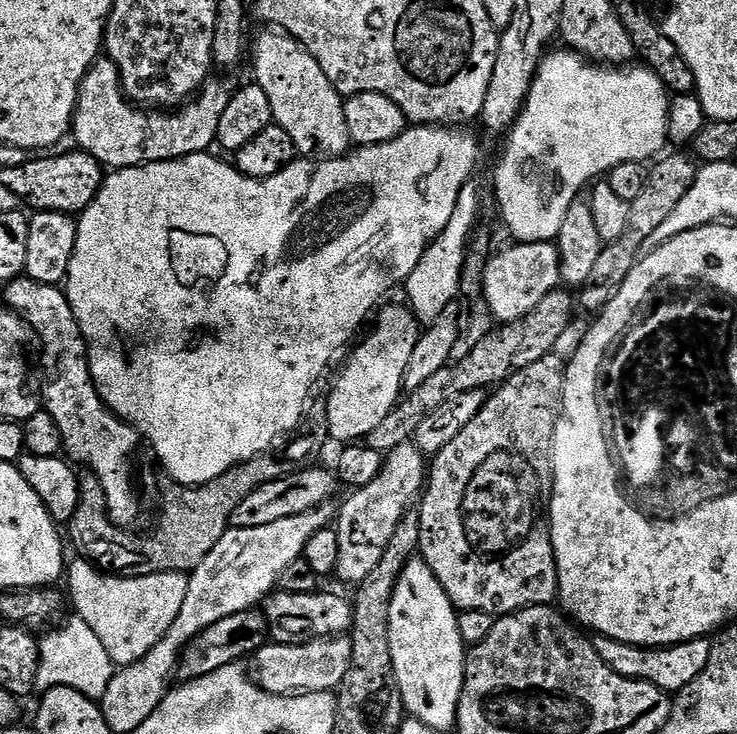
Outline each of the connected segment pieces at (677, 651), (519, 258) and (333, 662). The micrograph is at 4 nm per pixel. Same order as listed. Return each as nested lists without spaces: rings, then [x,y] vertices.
[[[599,634],[591,637],[594,650],[618,674],[622,674],[631,680],[645,680],[654,686],[658,686],[663,692],[675,694],[681,692],[702,670],[706,670],[706,662],[710,662],[710,650],[712,640],[701,638],[698,640],[687,640],[681,644],[670,644],[667,648],[639,648],[636,644],[618,642],[609,636]]]
[[[555,243],[511,245],[505,252],[491,257],[484,265],[484,294],[488,311],[493,321],[509,324],[522,318],[546,298],[546,294],[557,291],[560,279],[560,250]]]
[[[347,635],[329,636],[327,640],[311,640],[305,644],[269,642],[257,650],[250,672],[257,684],[275,696],[305,692],[332,692],[339,689],[346,670],[350,670],[352,642]]]

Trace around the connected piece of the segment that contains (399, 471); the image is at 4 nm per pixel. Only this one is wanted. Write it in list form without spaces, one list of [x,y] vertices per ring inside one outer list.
[[[409,442],[390,450],[383,457],[378,474],[368,485],[355,489],[352,497],[339,507],[334,527],[338,534],[338,566],[335,579],[358,586],[382,562],[386,546],[402,518],[421,499],[426,487],[426,457],[415,443]]]

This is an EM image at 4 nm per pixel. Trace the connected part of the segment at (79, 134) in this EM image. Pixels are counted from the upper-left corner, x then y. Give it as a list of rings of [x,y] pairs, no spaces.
[[[97,58],[80,84],[80,97],[70,132],[80,143],[77,144],[79,151],[89,152],[108,170],[181,160],[184,156],[207,153],[211,149],[208,147],[216,144],[218,122],[232,94],[231,87],[227,88],[222,81],[212,78],[199,89],[195,98],[175,110],[145,110],[125,96],[116,63]]]

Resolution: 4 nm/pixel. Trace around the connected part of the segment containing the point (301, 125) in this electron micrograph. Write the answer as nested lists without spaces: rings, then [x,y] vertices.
[[[279,30],[264,31],[268,32],[257,38],[253,48],[251,45],[250,56],[252,54],[252,64],[256,67],[254,83],[266,90],[273,121],[290,134],[301,157],[311,157],[315,148],[329,157],[345,155],[353,147],[350,130],[346,130],[345,97],[295,38]]]

